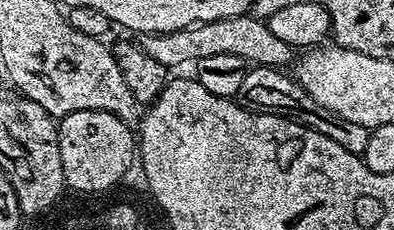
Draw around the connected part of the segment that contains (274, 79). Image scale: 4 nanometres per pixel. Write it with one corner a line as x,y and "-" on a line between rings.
252,67
245,74
245,82
241,82
237,100
251,112
268,112
274,116
285,116
288,120
296,120
299,124
309,126
317,130
317,134
333,138
333,142
345,146
345,150
349,150
355,156
362,156
369,142
370,128
361,126
357,122
349,122
349,118
341,118
341,114
333,114
333,110
325,110
325,106
319,106
297,83
294,75
277,68

